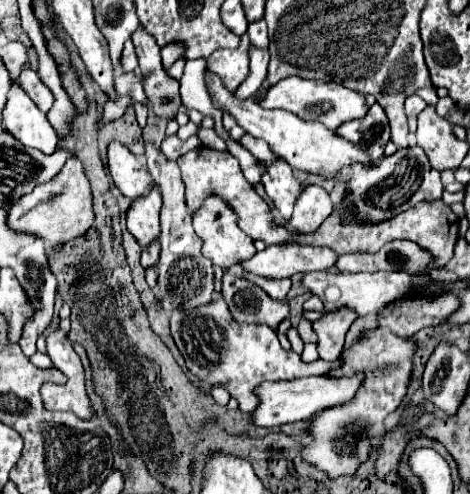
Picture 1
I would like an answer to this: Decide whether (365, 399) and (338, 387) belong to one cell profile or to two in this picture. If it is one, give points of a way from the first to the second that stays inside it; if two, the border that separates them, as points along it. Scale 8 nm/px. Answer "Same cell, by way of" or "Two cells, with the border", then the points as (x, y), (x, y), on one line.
Two cells, with the border (322, 410), (332, 406), (344, 405), (344, 402), (352, 400), (363, 382), (362, 373), (355, 373), (354, 376), (343, 378), (332, 378), (326, 375)

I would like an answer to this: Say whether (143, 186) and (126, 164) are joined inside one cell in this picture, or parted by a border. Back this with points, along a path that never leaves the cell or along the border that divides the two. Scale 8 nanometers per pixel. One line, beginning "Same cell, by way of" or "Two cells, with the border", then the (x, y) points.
Same cell, by way of (138, 184)

